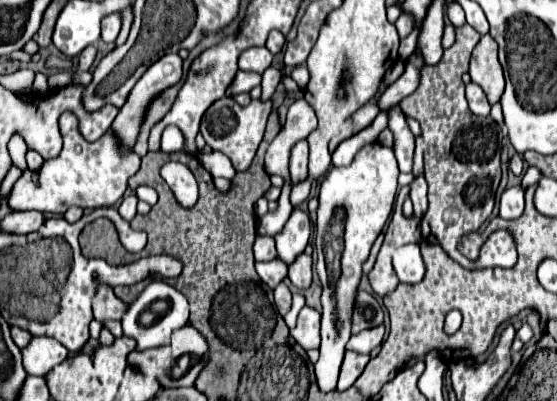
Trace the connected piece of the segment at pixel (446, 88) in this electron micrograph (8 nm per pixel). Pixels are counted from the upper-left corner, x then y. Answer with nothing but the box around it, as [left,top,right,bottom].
[400,25,518,269]

